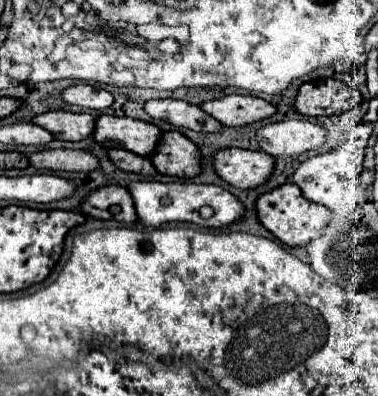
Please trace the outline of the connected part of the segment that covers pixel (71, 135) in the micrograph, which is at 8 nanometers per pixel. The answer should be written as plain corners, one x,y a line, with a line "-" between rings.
48,111
32,119
34,125
44,127
62,141
80,141
94,131
94,117
70,111

